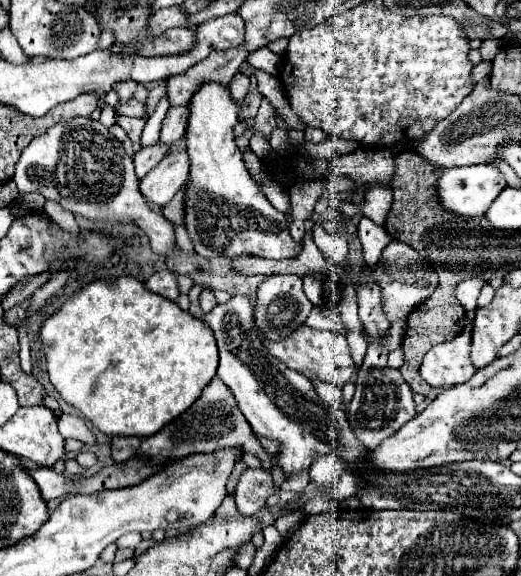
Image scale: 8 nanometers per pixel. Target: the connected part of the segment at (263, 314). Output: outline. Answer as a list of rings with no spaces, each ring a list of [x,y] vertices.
[[[273,275],[267,281],[263,281],[257,289],[255,321],[257,321],[257,327],[265,333],[265,337],[271,341],[289,337],[289,333],[301,327],[301,323],[307,319],[311,309],[313,305],[303,293],[303,279],[297,275]]]

